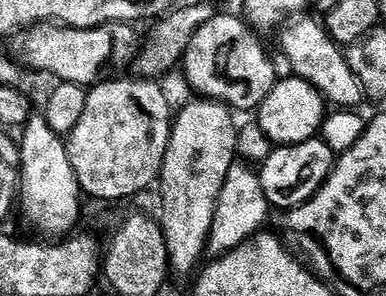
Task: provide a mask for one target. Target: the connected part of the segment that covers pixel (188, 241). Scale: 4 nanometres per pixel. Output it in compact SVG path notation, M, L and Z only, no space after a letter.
M194 98L194 101L188 103L181 112L175 115L172 133L170 133L169 145L165 154L165 160L159 174L158 187L160 186L160 196L162 198L162 218L160 217L160 225L163 230L164 237L166 238L167 254L169 267L171 271L176 275L191 277L198 269L198 264L201 262L203 256L207 255L209 232L213 226L213 218L216 213L217 200L219 194L221 194L222 186L225 185L226 174L229 173L230 166L236 162L237 159L237 142L239 127L234 120L235 113L229 108L229 106L223 104L223 102L215 101L205 98Z

